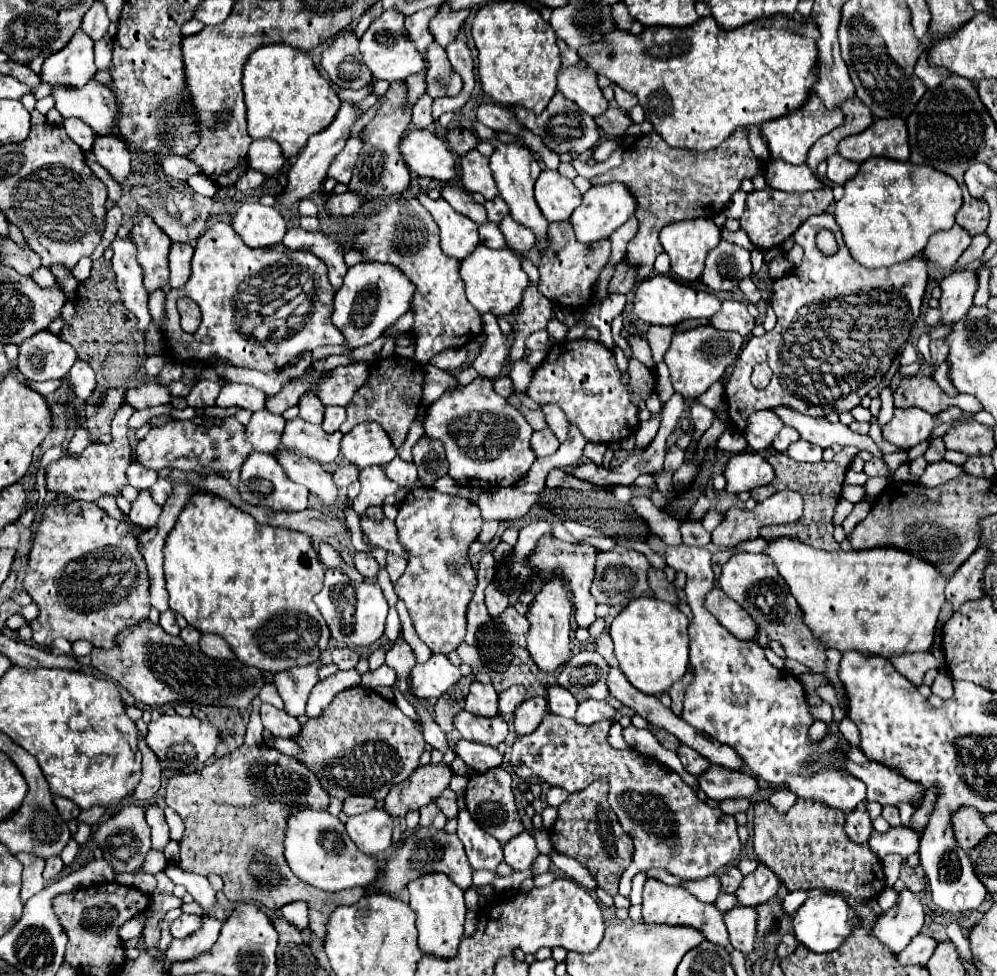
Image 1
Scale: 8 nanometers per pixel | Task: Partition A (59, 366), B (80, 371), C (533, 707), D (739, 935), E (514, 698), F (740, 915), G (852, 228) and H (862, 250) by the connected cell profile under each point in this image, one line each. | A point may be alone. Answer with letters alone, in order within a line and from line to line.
A
B
C
D F
E
G H

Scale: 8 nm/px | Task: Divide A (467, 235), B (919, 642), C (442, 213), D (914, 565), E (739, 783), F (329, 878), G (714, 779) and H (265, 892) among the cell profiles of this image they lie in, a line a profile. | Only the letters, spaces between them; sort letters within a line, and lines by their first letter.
A C
B D
E G
F
H

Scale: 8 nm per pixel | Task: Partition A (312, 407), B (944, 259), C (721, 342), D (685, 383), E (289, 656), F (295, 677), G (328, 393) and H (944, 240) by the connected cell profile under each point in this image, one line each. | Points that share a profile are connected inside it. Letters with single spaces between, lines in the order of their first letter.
A
B H
C D
E
F
G

